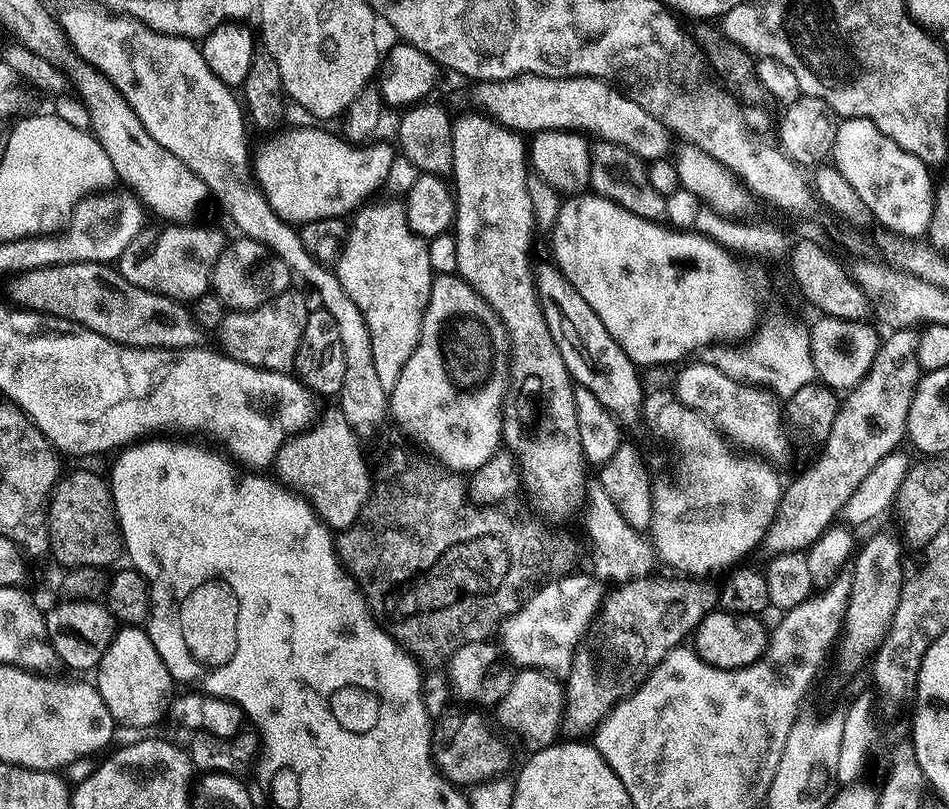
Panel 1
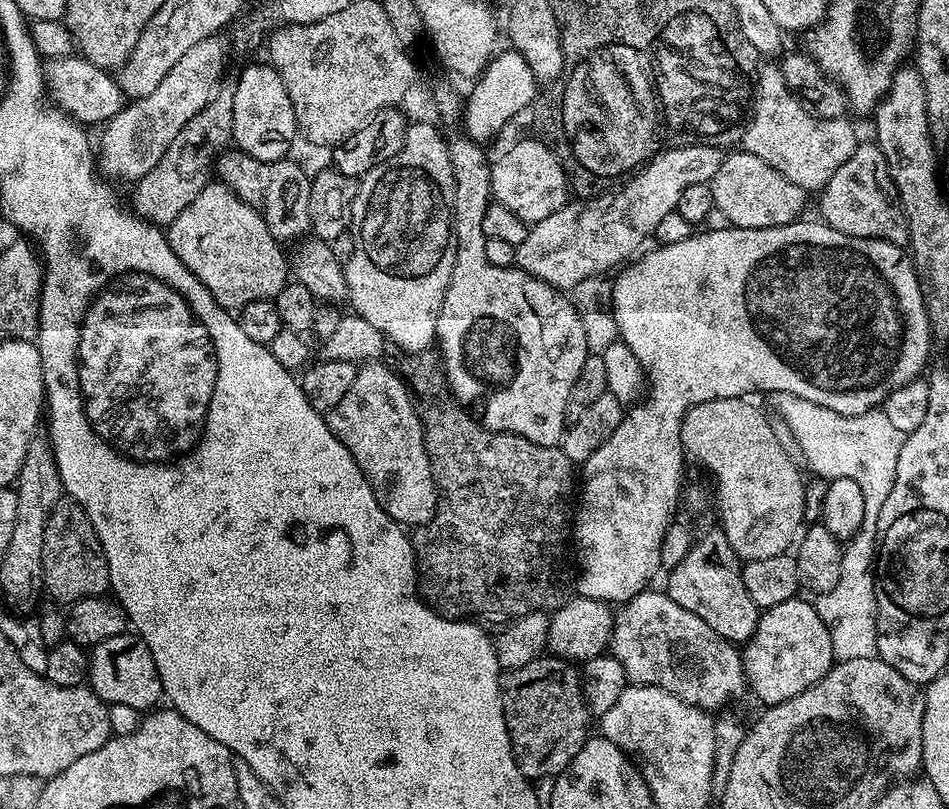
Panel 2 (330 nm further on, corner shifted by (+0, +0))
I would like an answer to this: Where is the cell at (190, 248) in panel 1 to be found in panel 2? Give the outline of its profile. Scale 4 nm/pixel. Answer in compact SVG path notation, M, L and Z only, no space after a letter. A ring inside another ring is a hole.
M219 182L208 183L202 194L198 194L198 198L194 198L194 202L190 202L190 206L186 206L186 210L182 210L182 214L178 214L178 218L167 225L166 235L182 266L186 266L186 270L190 270L190 274L194 274L198 282L202 282L202 286L210 290L213 298L229 310L242 309L246 302L275 300L285 284L289 283L290 260L289 257L288 260L284 257L284 252L280 249L283 248L281 241L273 236L258 210L242 202L238 194Z

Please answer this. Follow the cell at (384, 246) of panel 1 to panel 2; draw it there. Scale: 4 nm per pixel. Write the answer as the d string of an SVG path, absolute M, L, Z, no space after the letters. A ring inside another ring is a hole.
M409 123L405 130L405 145L398 154L394 154L384 163L377 163L368 172L359 177L356 190L356 201L352 207L352 223L356 241L354 242L354 254L350 254L350 262L344 265L344 277L348 287L347 301L352 304L351 311L362 319L370 322L371 326L380 330L385 341L396 348L401 348L401 353L429 351L436 344L436 327L438 326L438 314L442 310L444 295L450 282L450 274L454 266L454 254L456 253L456 230L452 215L454 214L454 174L450 166L452 155L448 152L448 140L432 124Z

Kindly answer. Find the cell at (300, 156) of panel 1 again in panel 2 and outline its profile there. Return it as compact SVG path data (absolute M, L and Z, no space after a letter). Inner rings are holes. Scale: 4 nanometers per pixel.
M506 48L502 53L499 51L473 84L476 85L472 93L462 104L462 132L481 146L488 146L512 118L522 111L525 113L538 94L538 81L529 63L513 48Z

